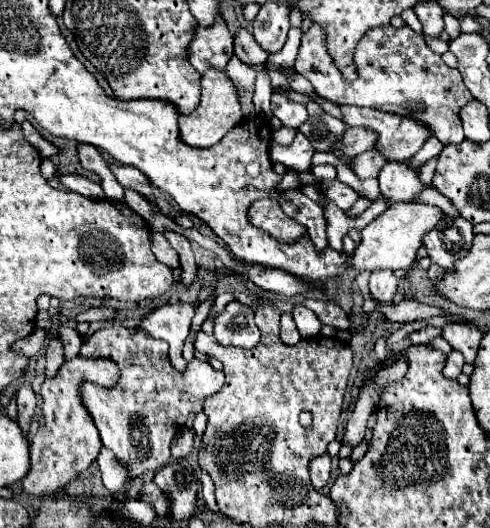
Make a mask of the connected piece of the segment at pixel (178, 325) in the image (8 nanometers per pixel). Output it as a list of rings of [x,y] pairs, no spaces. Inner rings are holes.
[[[200,301],[196,303],[178,303],[178,305],[162,305],[152,311],[146,319],[142,319],[140,327],[152,335],[154,339],[164,339],[170,345],[170,361],[180,373],[186,369],[186,361],[180,355],[180,349],[188,337],[188,329],[192,317],[196,315]]]

